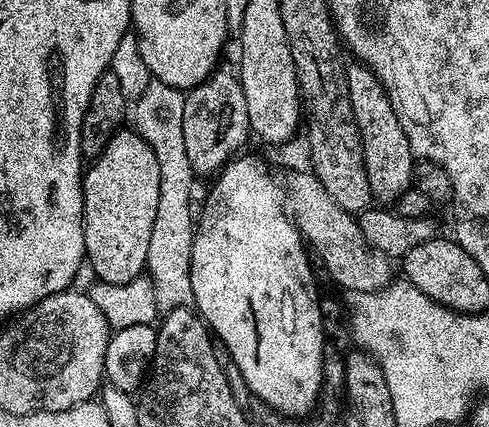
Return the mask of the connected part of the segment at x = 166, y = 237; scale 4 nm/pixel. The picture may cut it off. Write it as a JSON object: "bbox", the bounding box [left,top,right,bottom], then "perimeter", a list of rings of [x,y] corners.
{"bbox":[134,79,195,313],"perimeter":[[[150,79],[143,94],[135,101],[134,129],[154,150],[159,165],[159,199],[148,246],[146,271],[154,288],[157,309],[160,313],[190,307],[193,304],[191,290],[190,258],[195,214],[191,212],[191,192],[195,173],[191,170],[183,139],[184,93],[167,83]]]}

